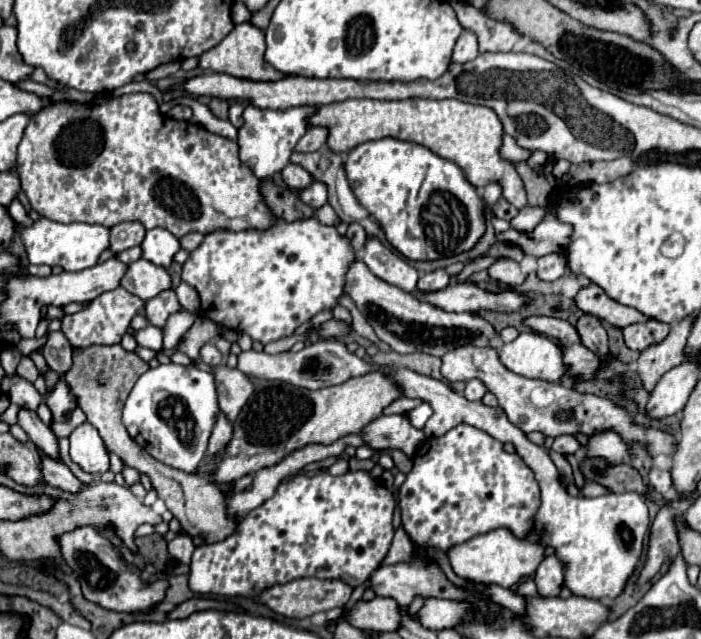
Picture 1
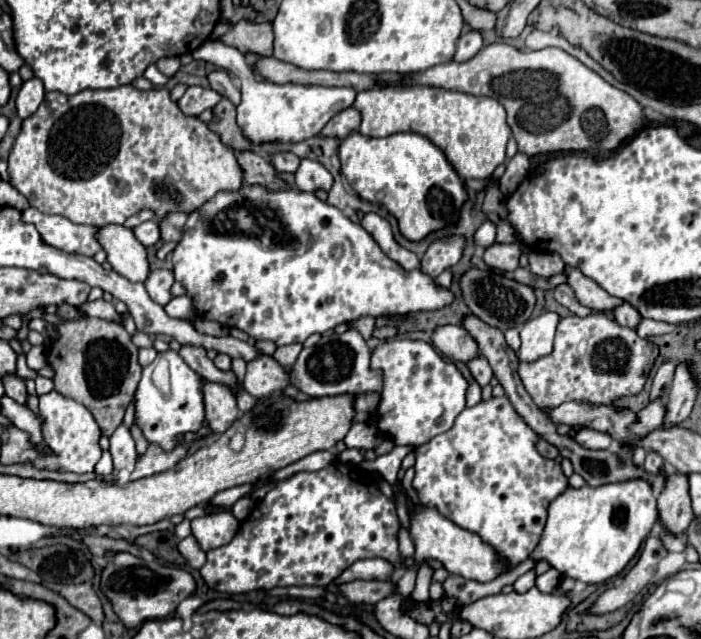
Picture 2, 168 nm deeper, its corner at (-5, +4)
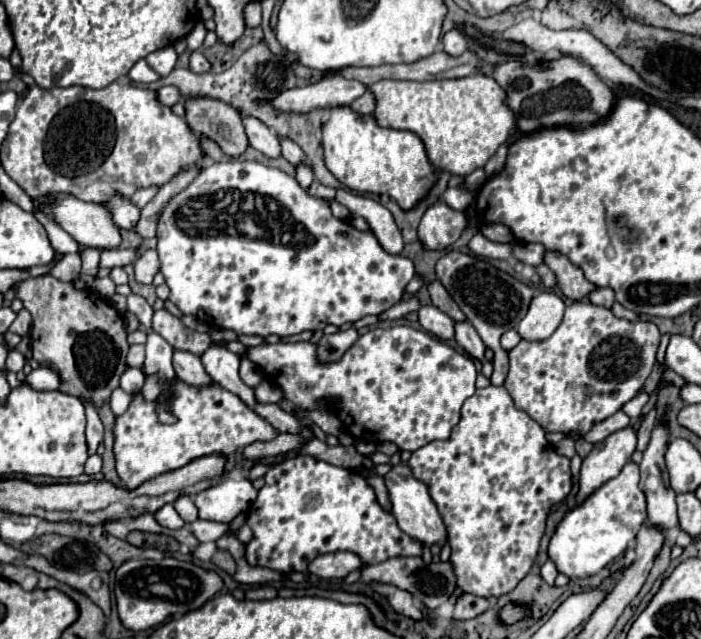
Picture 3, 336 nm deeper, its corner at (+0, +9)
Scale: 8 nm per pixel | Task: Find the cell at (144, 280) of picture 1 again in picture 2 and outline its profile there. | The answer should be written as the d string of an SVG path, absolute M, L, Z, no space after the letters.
M103 224L97 228L95 238L99 240L107 254L107 262L117 274L129 280L145 282L145 276L149 276L147 252L129 228L121 224Z

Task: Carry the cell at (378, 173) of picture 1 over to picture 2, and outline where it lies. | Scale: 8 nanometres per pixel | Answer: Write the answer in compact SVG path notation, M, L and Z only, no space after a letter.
M351 132L339 144L341 174L351 188L373 204L383 204L397 218L399 230L409 240L423 240L429 232L453 224L459 208L467 200L467 192L445 154L421 134L391 134L385 138L369 138Z

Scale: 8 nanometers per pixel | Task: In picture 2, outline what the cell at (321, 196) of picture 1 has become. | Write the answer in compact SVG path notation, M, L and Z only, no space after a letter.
M307 158L301 160L295 172L295 180L297 180L297 188L301 188L303 192L315 192L319 188L329 190L333 184L333 176L325 170L323 164Z

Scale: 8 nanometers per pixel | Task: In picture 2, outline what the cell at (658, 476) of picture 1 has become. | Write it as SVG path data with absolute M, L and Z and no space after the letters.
M647 452L643 468L647 472L651 472L651 474L657 474L657 472L661 472L661 468L665 468L665 464L663 464L663 460L661 460L661 456L657 452Z

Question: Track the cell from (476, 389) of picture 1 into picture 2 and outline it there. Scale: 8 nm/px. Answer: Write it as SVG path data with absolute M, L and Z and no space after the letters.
M477 356L477 358L469 360L469 364L467 364L467 366L469 366L469 370L471 370L473 378L479 382L479 386L489 384L489 380L493 378L493 370L491 370L489 362L487 362L483 356Z

